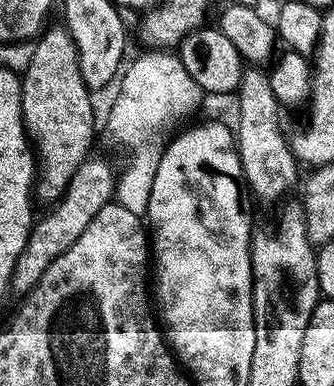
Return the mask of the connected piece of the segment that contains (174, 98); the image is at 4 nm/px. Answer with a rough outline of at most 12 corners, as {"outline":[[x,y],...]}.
{"outline":[[178,54],[122,68],[107,135],[131,156],[114,202],[147,214],[163,134],[205,93]]}

